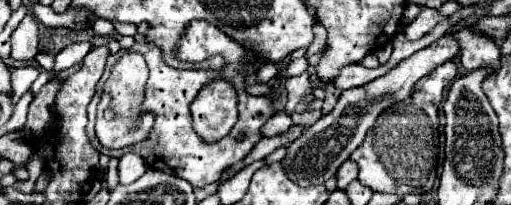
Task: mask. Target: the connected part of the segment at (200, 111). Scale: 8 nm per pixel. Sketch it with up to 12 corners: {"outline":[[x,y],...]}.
{"outline":[[225,78],[191,102],[193,128],[205,142],[237,122],[237,92]]}

